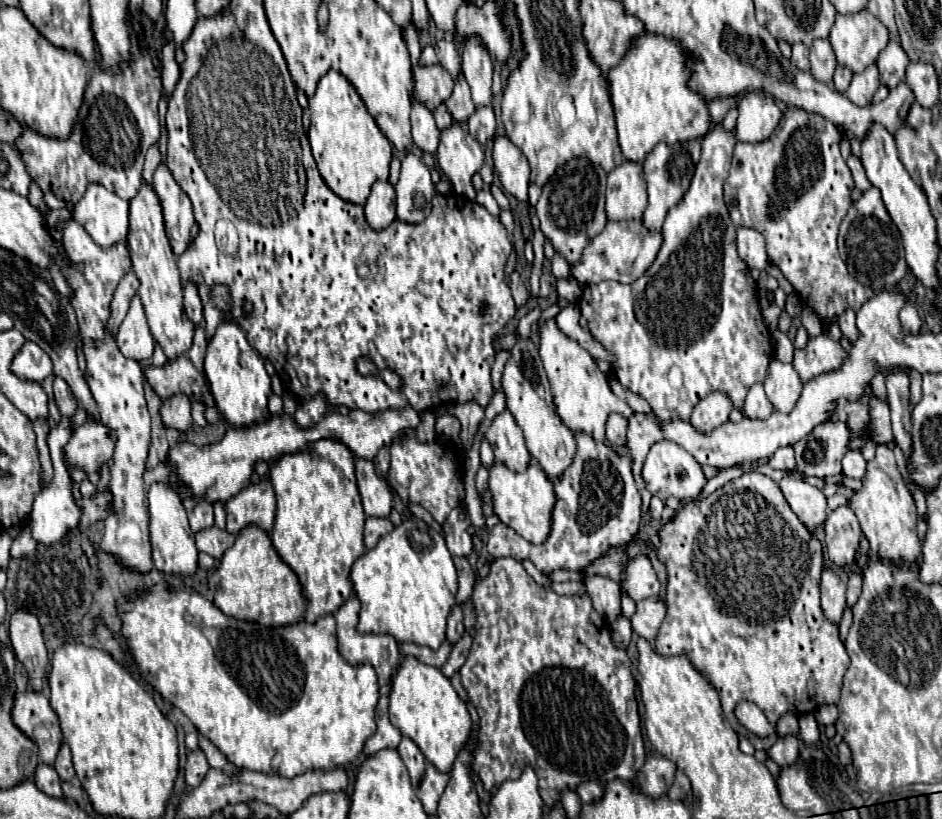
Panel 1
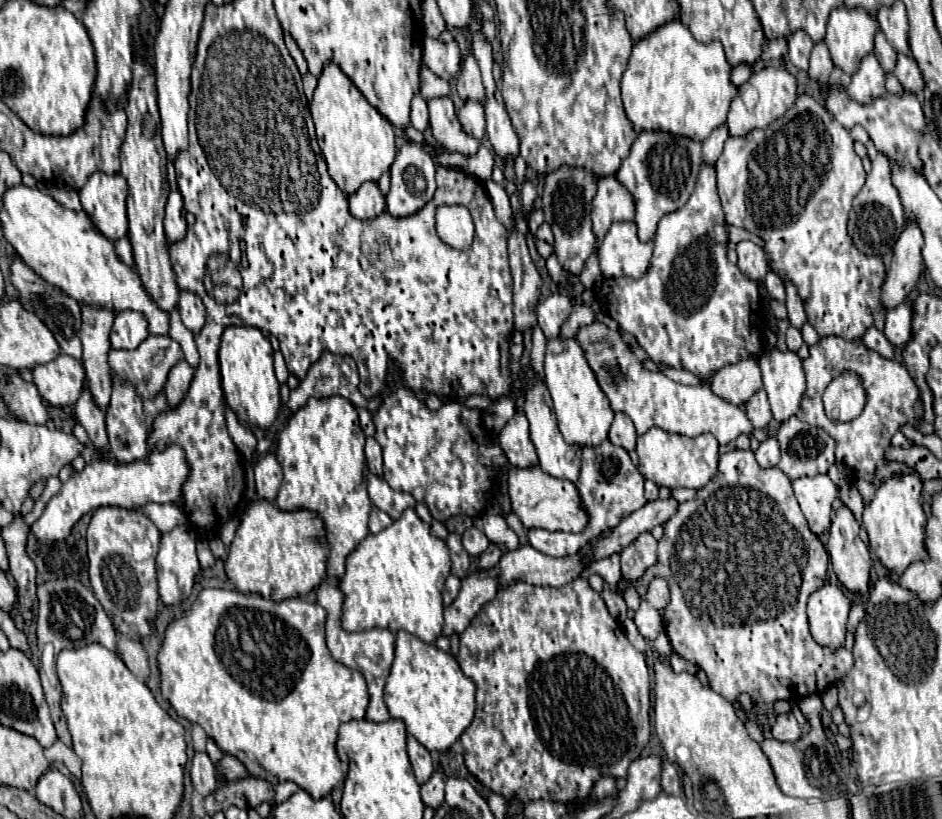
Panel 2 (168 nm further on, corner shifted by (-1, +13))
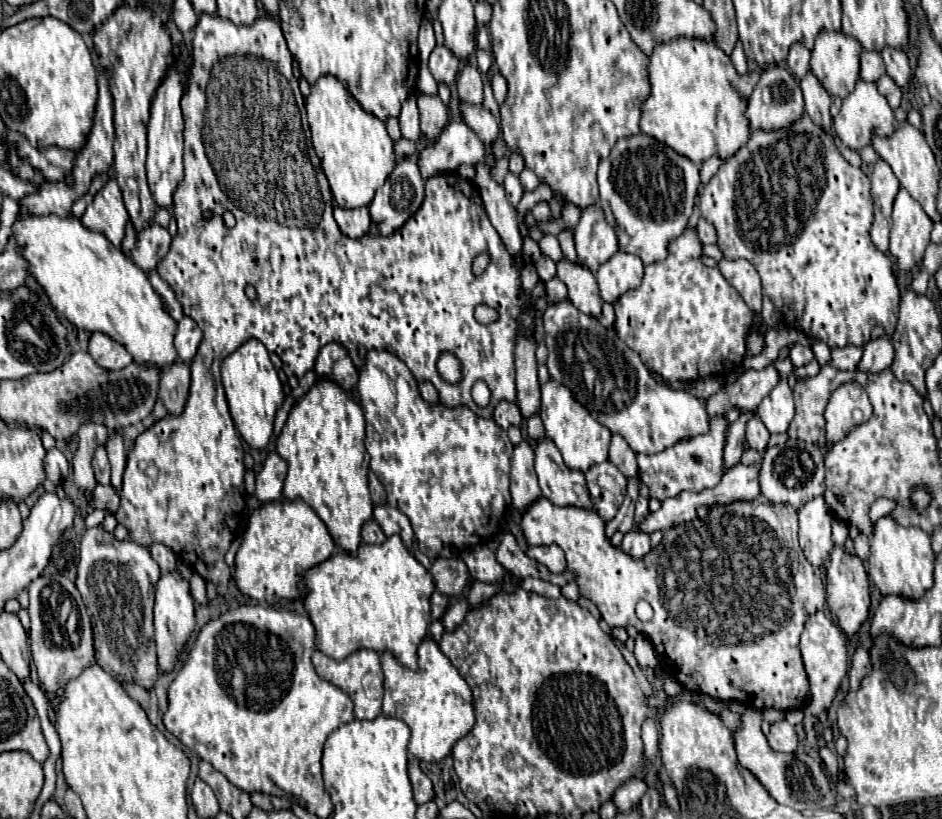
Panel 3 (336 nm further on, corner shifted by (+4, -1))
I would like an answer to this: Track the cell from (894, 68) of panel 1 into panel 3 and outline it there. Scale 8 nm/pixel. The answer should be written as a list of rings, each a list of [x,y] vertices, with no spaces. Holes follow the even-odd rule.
[[[864,50],[860,56],[860,78],[866,82],[876,82],[882,74],[886,74],[886,68],[880,52]]]

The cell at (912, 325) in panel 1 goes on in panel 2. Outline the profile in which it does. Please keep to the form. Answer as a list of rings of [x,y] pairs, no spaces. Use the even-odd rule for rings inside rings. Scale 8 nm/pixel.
[[[899,304],[897,308],[887,312],[883,334],[895,348],[901,348],[911,340],[911,318],[913,318],[913,310],[909,304]]]

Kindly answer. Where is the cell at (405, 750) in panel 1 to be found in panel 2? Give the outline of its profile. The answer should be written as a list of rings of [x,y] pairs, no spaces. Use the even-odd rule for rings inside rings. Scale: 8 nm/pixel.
[[[407,736],[407,754],[409,754],[417,782],[419,784],[427,782],[427,778],[433,774],[433,760],[429,750],[423,744],[419,744],[415,738]]]

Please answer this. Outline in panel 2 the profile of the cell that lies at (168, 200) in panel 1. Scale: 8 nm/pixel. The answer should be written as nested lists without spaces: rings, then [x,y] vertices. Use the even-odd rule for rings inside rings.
[[[171,190],[169,200],[167,200],[167,212],[165,212],[165,234],[169,242],[177,242],[183,238],[187,232],[187,222],[185,222],[185,202],[179,190]]]

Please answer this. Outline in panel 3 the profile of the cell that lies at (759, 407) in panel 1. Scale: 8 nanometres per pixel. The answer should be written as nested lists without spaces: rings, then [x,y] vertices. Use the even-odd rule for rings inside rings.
[[[754,416],[748,426],[746,426],[746,442],[752,450],[756,452],[764,452],[766,446],[768,446],[768,440],[770,440],[770,432],[766,430],[766,426],[760,422],[758,416]]]

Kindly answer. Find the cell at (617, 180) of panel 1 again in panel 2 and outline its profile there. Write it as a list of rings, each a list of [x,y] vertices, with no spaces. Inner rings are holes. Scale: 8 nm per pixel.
[[[615,174],[603,176],[599,180],[597,196],[593,198],[593,232],[597,240],[601,242],[605,232],[613,222],[633,220],[635,218],[635,200],[627,190],[623,190],[623,184],[615,178]]]

